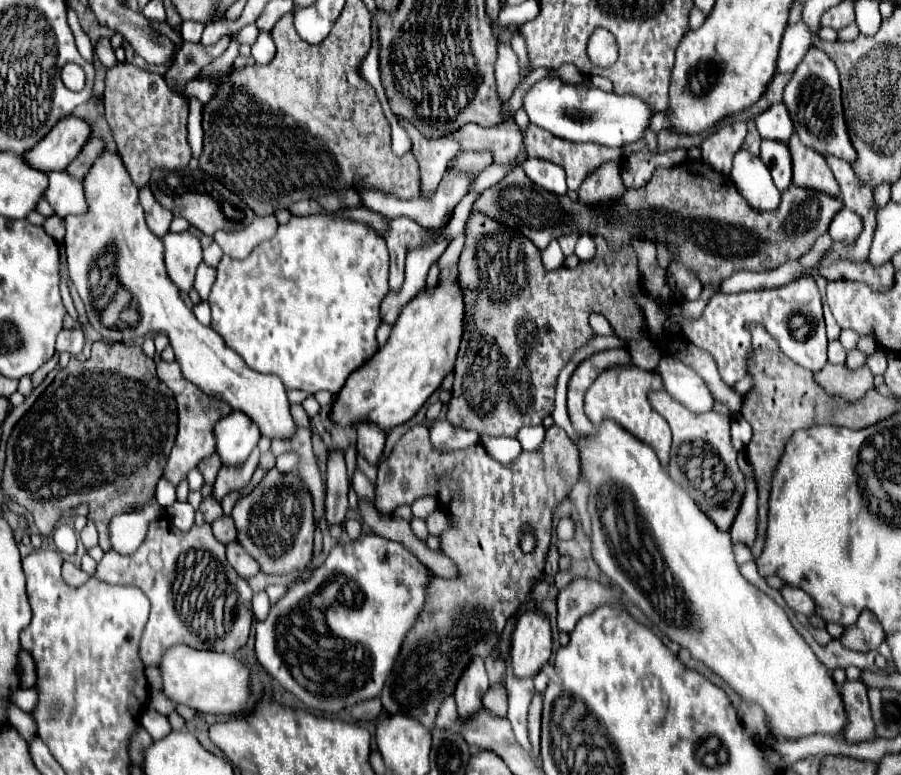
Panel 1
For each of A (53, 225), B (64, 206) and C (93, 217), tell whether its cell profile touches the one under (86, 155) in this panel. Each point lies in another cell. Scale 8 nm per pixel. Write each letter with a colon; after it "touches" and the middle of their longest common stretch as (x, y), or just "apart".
A: apart
B: touches (73, 176)
C: touches (93, 164)

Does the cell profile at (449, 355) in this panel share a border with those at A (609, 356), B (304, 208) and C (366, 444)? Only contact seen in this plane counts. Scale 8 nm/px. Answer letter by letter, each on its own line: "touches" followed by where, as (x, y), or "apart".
A: apart
B: apart
C: touches (374, 422)

